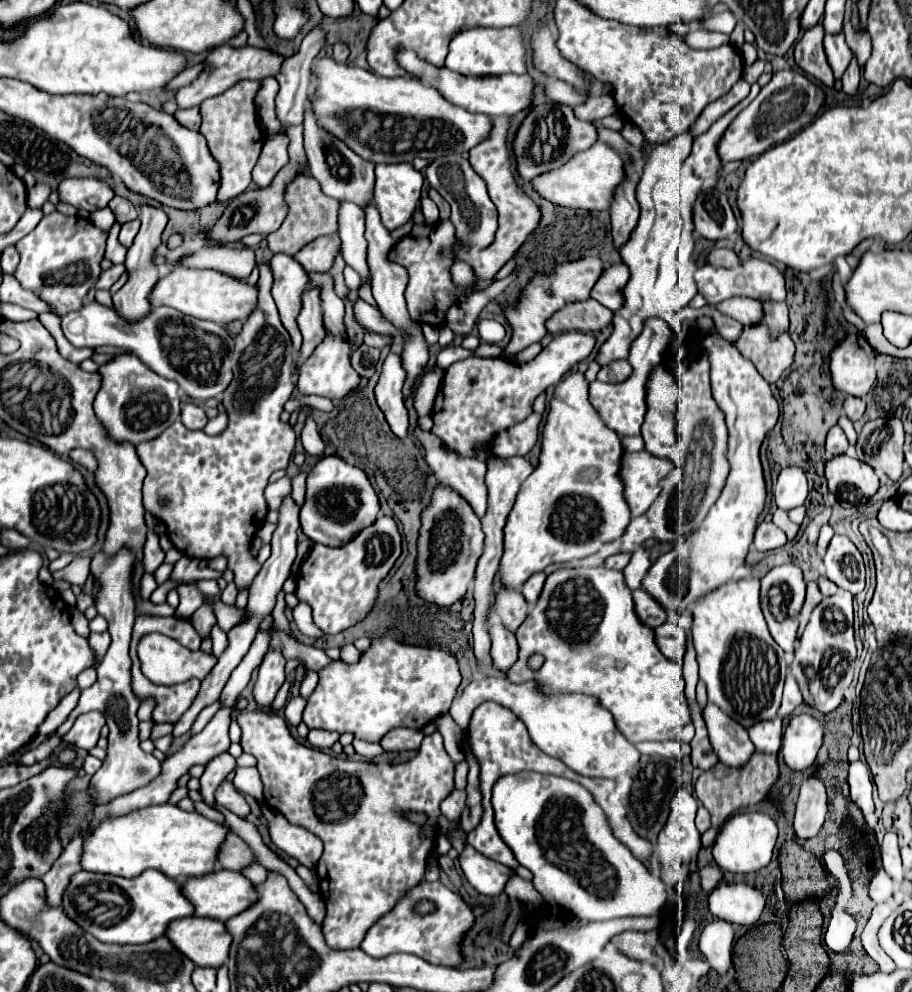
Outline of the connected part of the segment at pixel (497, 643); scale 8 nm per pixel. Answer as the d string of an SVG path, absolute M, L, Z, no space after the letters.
M493 624L489 628L489 634L491 634L491 660L493 660L493 668L501 676L507 676L509 668L517 660L517 640L515 640L515 634L507 632L501 624Z

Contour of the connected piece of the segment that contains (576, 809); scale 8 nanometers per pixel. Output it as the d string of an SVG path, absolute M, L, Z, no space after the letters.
M537 772L509 774L493 786L495 826L503 842L511 848L521 866L533 872L537 892L555 908L569 912L583 920L611 920L619 916L655 916L667 902L667 884L653 876L631 852L619 842L591 792L581 784Z

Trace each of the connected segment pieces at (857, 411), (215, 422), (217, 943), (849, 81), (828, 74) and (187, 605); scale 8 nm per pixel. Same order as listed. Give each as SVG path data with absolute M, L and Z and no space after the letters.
M847 396L843 410L845 410L845 416L847 416L851 422L857 422L857 420L863 416L863 412L865 412L865 402L863 402L861 398Z
M221 406L217 410L219 410L219 414L207 422L207 428L203 428L203 432L209 434L209 436L217 436L217 434L221 434L227 428L227 414L225 414L225 410Z
M187 916L173 920L167 926L165 936L197 966L219 968L225 964L231 946L231 936L227 936L223 922L213 918Z
M853 58L853 62L847 68L847 74L843 74L843 92L849 96L855 96L859 90L859 78L861 78L861 70L857 66L857 60Z
M815 24L813 28L809 28L795 46L795 62L803 72L821 80L827 88L833 88L835 78L823 52L823 36L823 24Z
M179 586L179 606L177 606L177 614L179 618L189 618L201 604L203 604L203 594L199 592L197 586Z

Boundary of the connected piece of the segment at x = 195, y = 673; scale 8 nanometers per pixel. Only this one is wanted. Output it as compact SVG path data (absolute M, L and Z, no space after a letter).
M149 634L139 642L139 658L141 658L141 670L143 674L155 682L155 684L179 684L189 678L203 680L211 668L217 664L217 658L213 654L207 654L203 650L191 652L183 648L181 644L175 644L175 640L163 636L163 634Z

